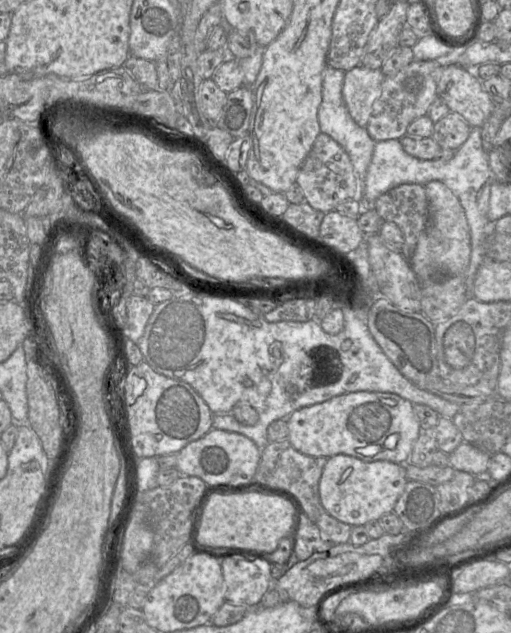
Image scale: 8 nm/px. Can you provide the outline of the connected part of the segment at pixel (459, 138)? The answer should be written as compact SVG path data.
M449 112L435 122L432 138L442 149L458 150L468 139L471 126L457 113Z

